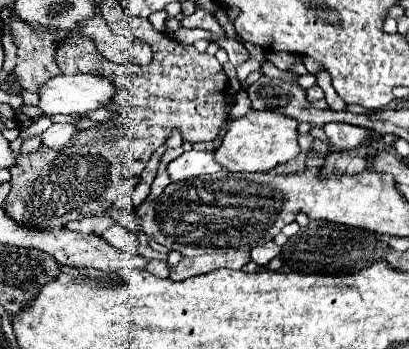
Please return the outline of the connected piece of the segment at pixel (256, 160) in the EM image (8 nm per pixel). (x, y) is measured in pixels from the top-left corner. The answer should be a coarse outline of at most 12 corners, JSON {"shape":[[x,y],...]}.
{"shape":[[251,111],[231,121],[215,161],[271,171],[301,153],[297,121]]}

